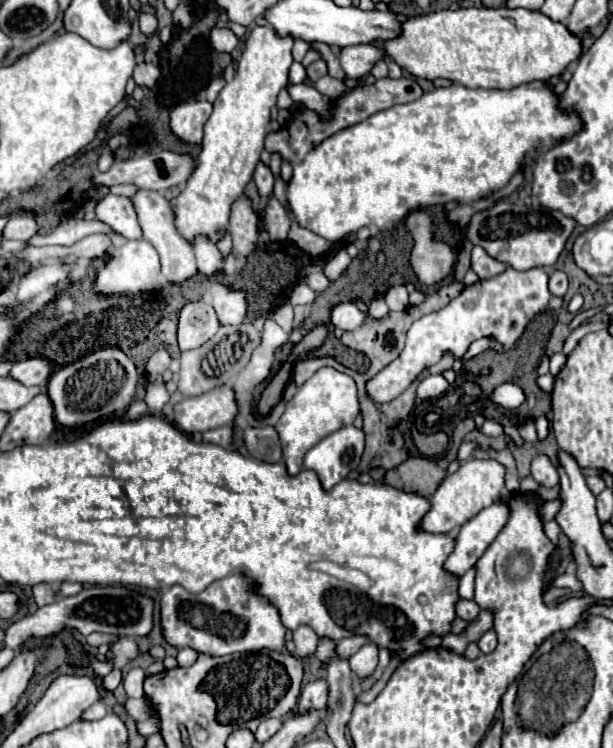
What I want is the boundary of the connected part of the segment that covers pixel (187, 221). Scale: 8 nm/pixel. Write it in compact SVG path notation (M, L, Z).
M258 26L250 32L234 80L222 88L214 102L214 112L204 124L196 168L182 192L170 200L174 228L188 244L194 244L198 236L208 238L212 244L226 236L230 208L244 194L244 188L254 176L264 148L272 106L276 104L280 88L288 82L288 70L294 62L290 54L292 44L292 38L280 38L270 26Z

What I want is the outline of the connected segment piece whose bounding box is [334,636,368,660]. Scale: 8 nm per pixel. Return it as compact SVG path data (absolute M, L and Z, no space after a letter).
M352 636L352 638L344 638L344 640L340 640L338 642L338 646L336 646L336 656L338 658L342 658L342 660L346 660L346 658L350 658L352 654L356 654L364 644L366 644L366 636Z

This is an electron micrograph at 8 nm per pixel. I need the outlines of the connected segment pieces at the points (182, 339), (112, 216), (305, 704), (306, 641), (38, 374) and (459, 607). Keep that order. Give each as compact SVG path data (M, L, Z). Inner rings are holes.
M204 300L190 302L180 312L178 322L178 346L182 352L192 350L208 342L216 332L220 324L216 318L216 312L210 304Z
M108 194L96 206L96 218L112 226L116 232L120 232L128 240L142 240L142 228L138 224L136 210L132 206L132 200L126 196Z
M324 680L310 682L302 690L302 694L300 694L296 714L304 714L308 710L320 710L320 708L324 708L324 704L326 704L326 692L328 692L328 684Z
M300 626L298 630L294 630L294 644L296 644L296 656L306 658L306 656L312 656L316 652L318 636L312 628Z
M28 358L14 362L8 376L20 380L20 384L24 386L40 386L46 384L50 372L52 372L52 362L48 362L46 358Z
M460 600L460 602L456 604L456 612L458 612L458 616L460 616L462 620L472 622L472 620L478 616L480 606L478 606L474 600Z

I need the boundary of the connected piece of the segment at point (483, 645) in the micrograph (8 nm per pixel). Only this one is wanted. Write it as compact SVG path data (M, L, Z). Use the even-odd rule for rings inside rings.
M488 630L480 640L478 640L478 646L484 654L490 654L494 648L496 648L496 632L494 630Z

